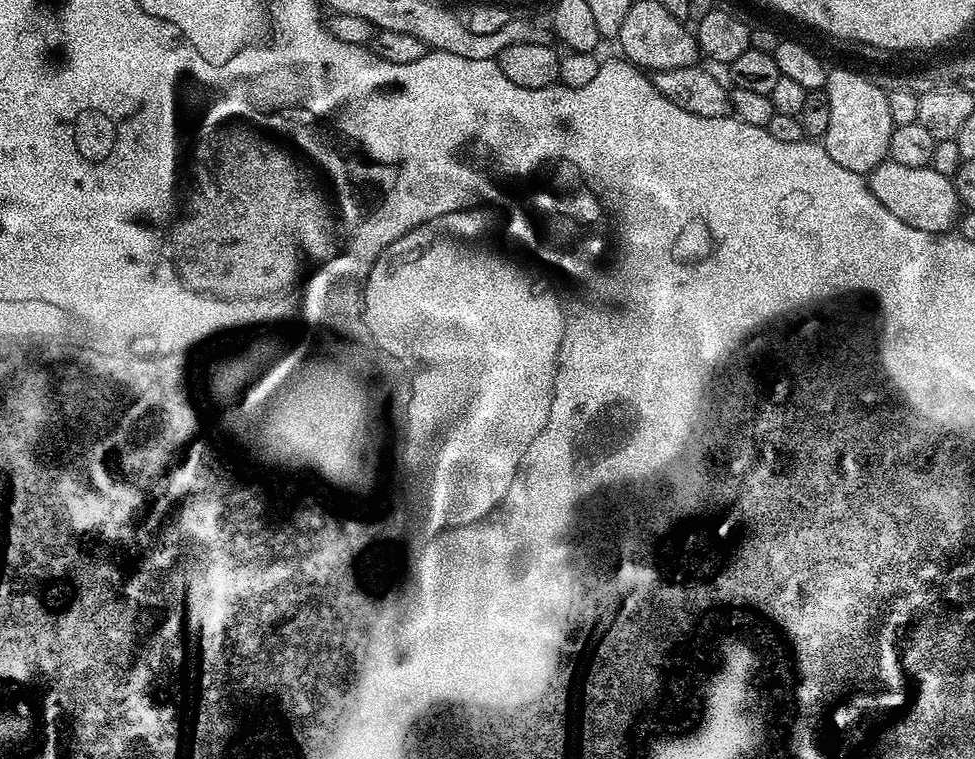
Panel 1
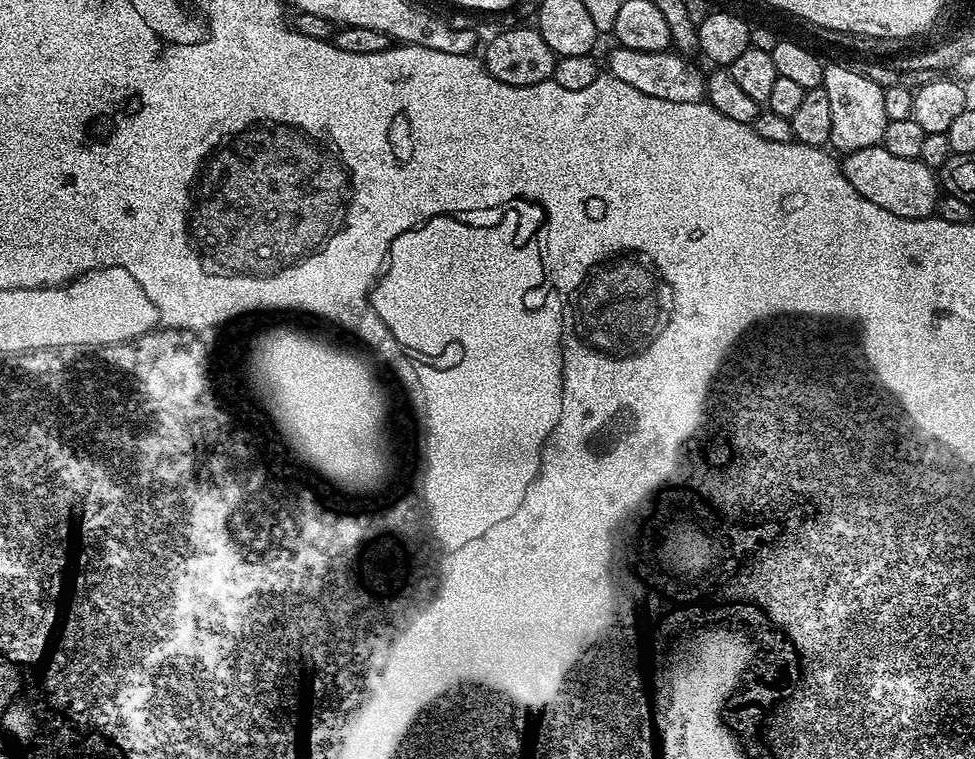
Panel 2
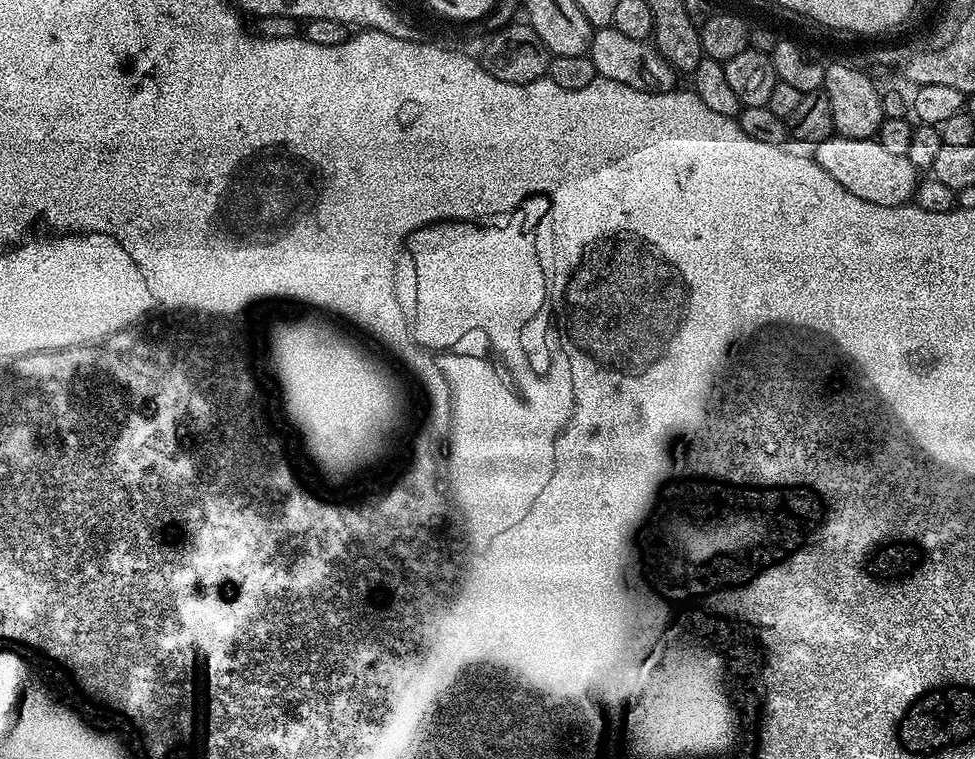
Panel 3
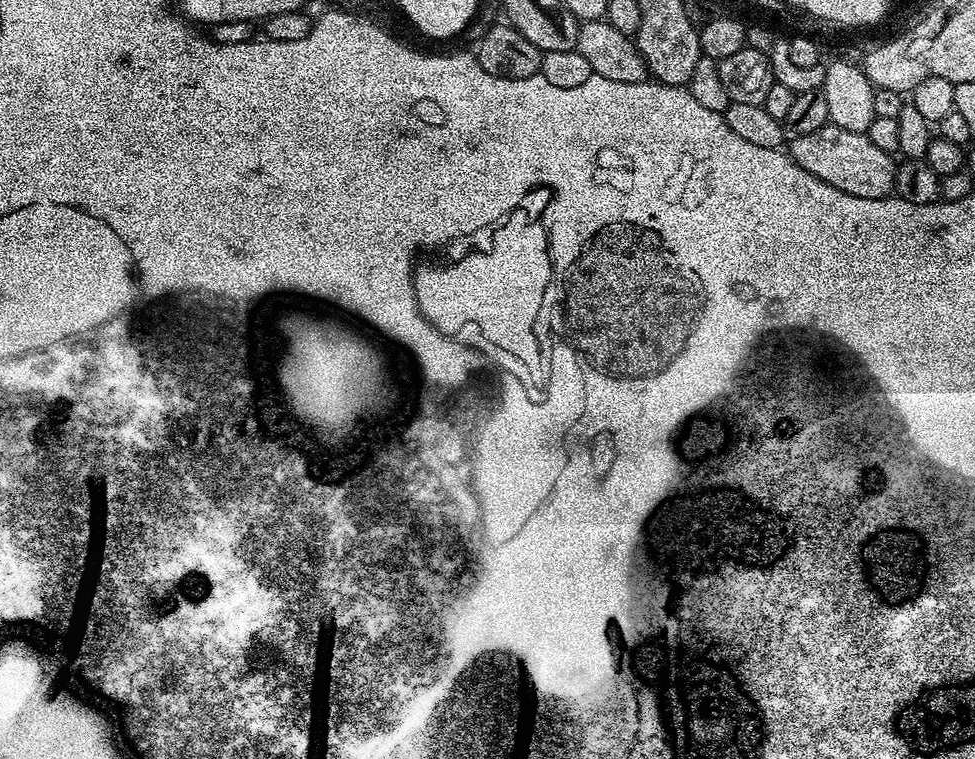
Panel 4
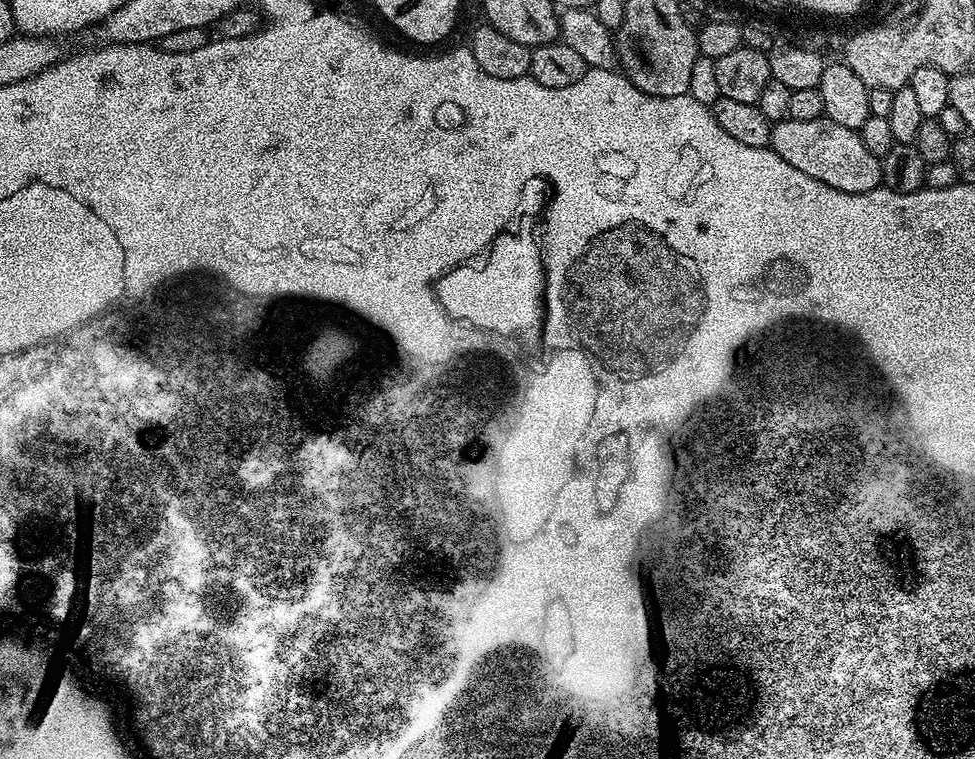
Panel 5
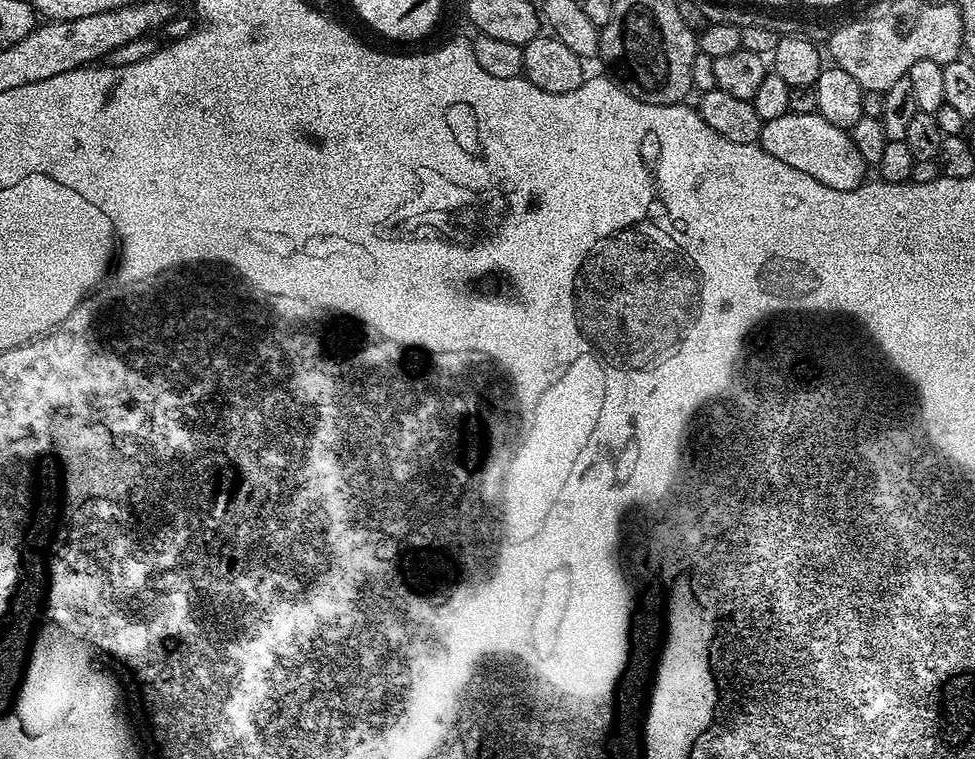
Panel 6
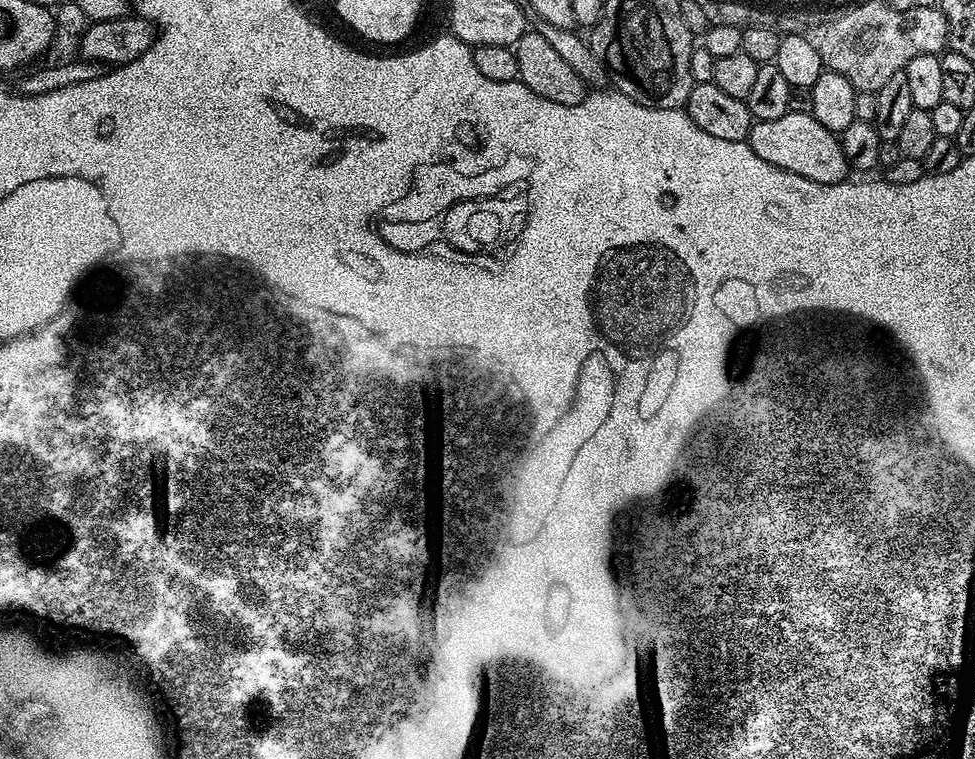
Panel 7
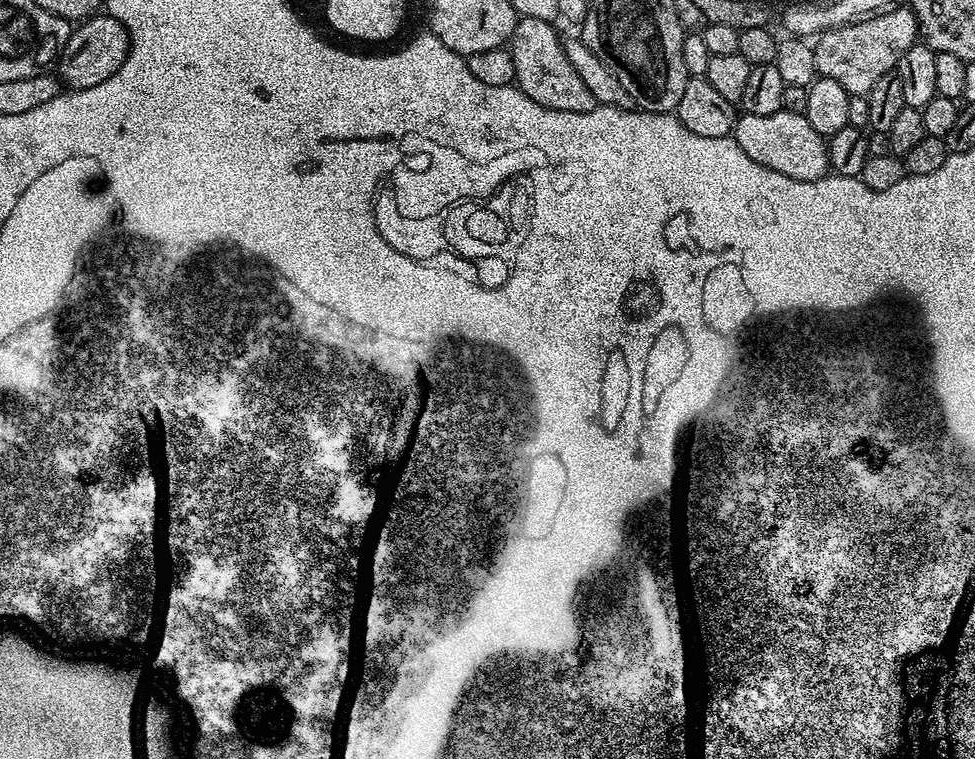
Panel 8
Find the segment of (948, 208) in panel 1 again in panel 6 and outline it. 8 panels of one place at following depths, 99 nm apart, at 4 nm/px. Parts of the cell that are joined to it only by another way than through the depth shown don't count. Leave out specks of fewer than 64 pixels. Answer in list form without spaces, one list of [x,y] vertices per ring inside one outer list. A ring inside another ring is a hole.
[[[787,112],[782,118],[770,118],[760,125],[760,139],[758,141],[762,150],[778,162],[786,162],[786,166],[794,166],[794,170],[802,170],[802,174],[810,174],[814,182],[822,182],[822,186],[830,186],[830,190],[854,190],[858,185],[865,183],[866,165],[862,154],[858,154],[858,146],[854,146],[851,135],[845,129],[826,122],[819,112],[798,114]]]

